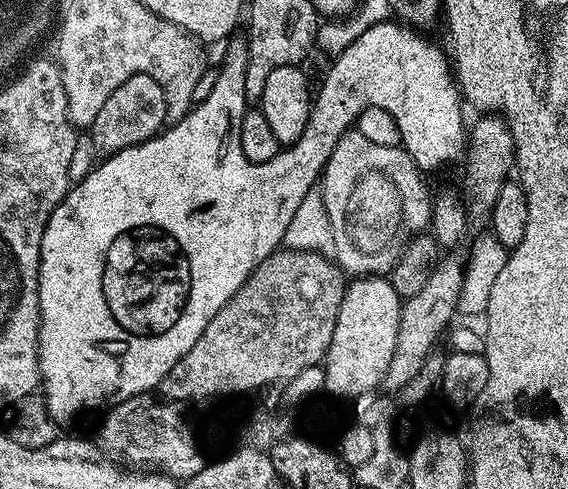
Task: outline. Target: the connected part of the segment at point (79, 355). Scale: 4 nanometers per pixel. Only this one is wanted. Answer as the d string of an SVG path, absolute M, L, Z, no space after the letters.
M384 19L369 27L361 35L357 35L357 39L349 42L344 49L338 50L339 58L332 63L331 70L324 75L319 89L317 85L317 92L314 94L309 111L309 123L305 123L305 131L301 131L301 139L297 139L290 147L280 148L278 155L269 159L269 163L253 163L245 159L241 151L241 115L245 115L249 107L245 95L247 43L243 39L228 40L225 45L227 54L223 57L223 65L218 66L217 87L213 87L209 99L192 104L180 121L156 133L145 143L134 145L120 153L110 154L106 159L100 160L103 162L88 177L83 177L80 181L78 178L72 184L45 227L39 256L39 373L42 388L44 390L47 388L47 405L51 408L50 420L62 423L69 420L74 413L83 413L86 409L103 411L133 396L158 390L173 365L197 343L205 327L208 327L209 321L245 284L252 271L283 245L283 236L289 227L289 219L293 219L297 207L301 207L301 199L305 199L305 195L309 195L316 188L317 182L323 175L323 166L326 165L333 147L337 147L344 133L354 126L361 111L371 107L381 107L389 111L389 115L393 115L397 123L402 148L406 149L407 154L415 160L416 167L424 174L430 175L434 169L439 169L442 165L451 165L455 160L458 162L464 156L469 129L466 124L463 126L465 101L453 76L452 62L446 52L443 54L433 42L426 41L423 37L426 36L420 30L406 23L400 24L395 19Z

